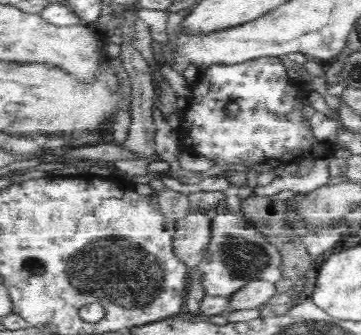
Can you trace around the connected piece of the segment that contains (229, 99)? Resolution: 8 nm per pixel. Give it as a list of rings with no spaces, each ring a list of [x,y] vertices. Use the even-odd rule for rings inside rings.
[[[264,56],[257,57],[253,60],[243,61],[242,63],[235,63],[230,65],[214,64],[208,66],[207,69],[202,69],[200,78],[186,89],[186,93],[189,96],[188,109],[184,109],[182,111],[182,121],[178,127],[181,145],[185,146],[188,152],[203,155],[209,159],[214,159],[216,163],[246,163],[246,161],[257,161],[257,163],[272,162],[274,167],[276,167],[276,169],[279,171],[281,167],[292,162],[297,161],[302,163],[306,158],[316,159],[332,155],[332,147],[330,147],[329,144],[322,144],[316,141],[311,136],[311,131],[309,131],[309,123],[305,123],[305,121],[301,120],[301,115],[299,113],[300,110],[304,107],[302,99],[299,98],[301,93],[297,91],[296,86],[294,86],[294,83],[289,79],[288,68],[286,68],[286,64],[284,64],[284,60],[282,60],[282,58],[283,56]],[[230,105],[234,105],[234,107],[238,109],[234,115],[230,115],[230,113],[228,113],[228,107],[230,107]]]

